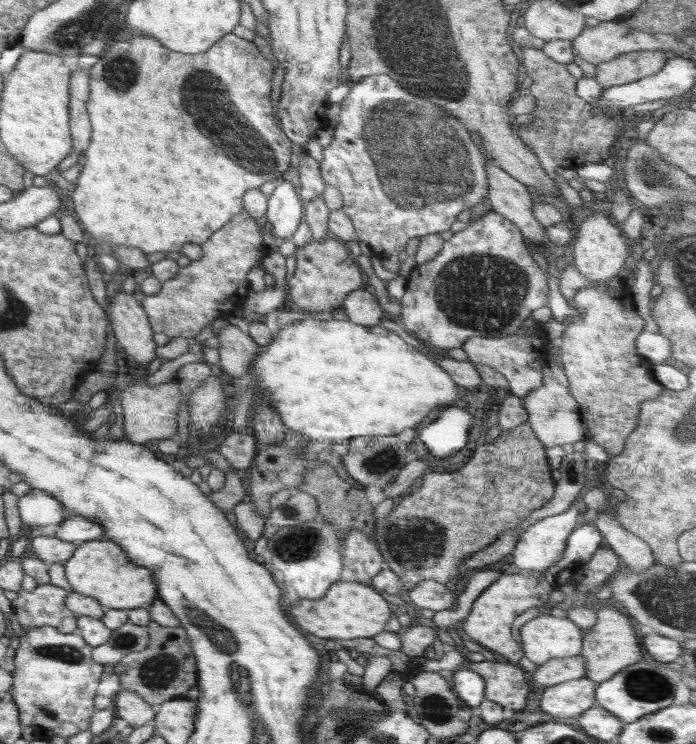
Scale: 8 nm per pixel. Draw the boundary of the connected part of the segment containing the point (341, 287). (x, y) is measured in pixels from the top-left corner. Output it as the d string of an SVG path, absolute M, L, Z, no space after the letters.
M334 236L312 240L298 247L294 255L296 270L292 278L287 279L286 291L288 299L295 302L300 311L324 312L340 308L346 296L362 284L360 266L354 255L345 242Z

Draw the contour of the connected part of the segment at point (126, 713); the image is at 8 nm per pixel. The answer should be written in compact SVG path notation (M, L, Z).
M128 688L122 690L114 698L116 716L123 718L132 727L139 727L153 720L158 706L148 704L137 692Z

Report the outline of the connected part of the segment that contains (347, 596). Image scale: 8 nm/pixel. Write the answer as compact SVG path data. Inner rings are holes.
M336 581L320 600L301 599L290 608L294 622L320 638L353 639L371 638L380 634L392 616L388 602L382 593L370 584Z

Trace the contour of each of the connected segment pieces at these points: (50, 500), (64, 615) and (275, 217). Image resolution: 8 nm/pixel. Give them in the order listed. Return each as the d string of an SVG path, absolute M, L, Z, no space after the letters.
M32 489L20 497L18 510L22 524L28 524L33 528L41 528L48 524L60 525L65 518L72 515L66 512L59 500L38 489Z
M48 583L32 591L21 588L17 593L12 609L23 628L48 625L63 633L77 632L77 616L64 606L69 595L64 588Z
M284 180L267 199L263 224L271 227L276 238L290 239L302 222L303 202L294 186Z

